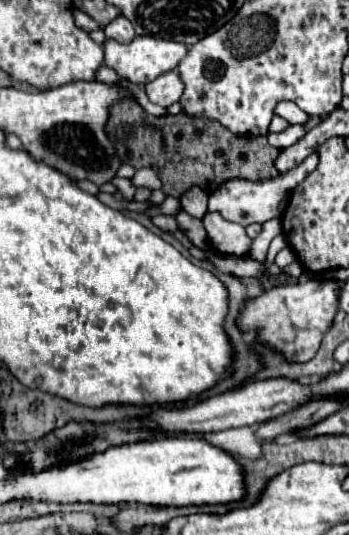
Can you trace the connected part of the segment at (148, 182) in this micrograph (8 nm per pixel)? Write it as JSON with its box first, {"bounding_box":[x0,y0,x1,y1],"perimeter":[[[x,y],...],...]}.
{"bounding_box":[130,170,160,190],"perimeter":[[[138,170],[138,172],[130,178],[130,182],[132,182],[134,186],[146,186],[146,188],[150,188],[150,190],[160,188],[160,180],[156,178],[156,174],[152,174],[152,170]]]}

